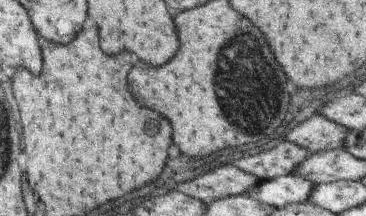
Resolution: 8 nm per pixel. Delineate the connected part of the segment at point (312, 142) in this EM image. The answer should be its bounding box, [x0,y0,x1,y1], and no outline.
[287,114,349,154]

